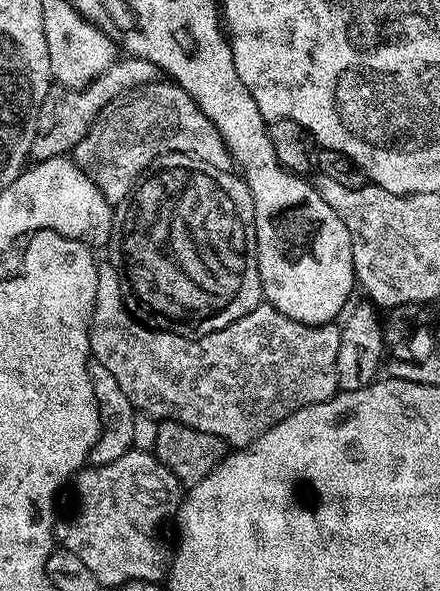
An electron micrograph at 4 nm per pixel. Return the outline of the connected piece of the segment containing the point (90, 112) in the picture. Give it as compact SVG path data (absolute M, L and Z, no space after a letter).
M127 54L121 55L98 78L85 88L61 88L53 86L48 89L46 98L42 98L42 106L38 110L38 122L34 130L34 142L28 151L33 161L49 160L55 156L71 153L76 145L86 138L96 115L113 100L135 88L145 88L147 84L155 84L158 80L158 69L146 58L138 58Z

